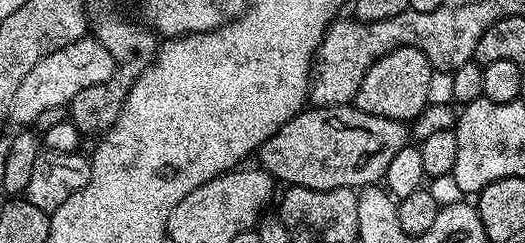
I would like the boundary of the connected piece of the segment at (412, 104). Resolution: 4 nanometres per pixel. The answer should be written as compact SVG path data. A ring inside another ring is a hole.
M402 45L381 57L371 67L360 83L360 91L355 95L353 104L368 115L380 115L384 119L396 119L407 123L419 118L431 104L430 84L434 81L436 70L424 55L424 51Z

